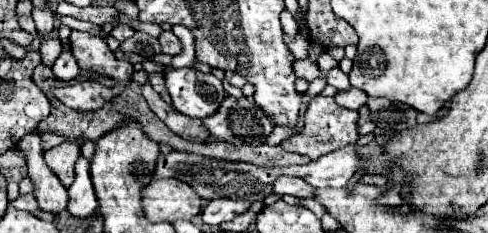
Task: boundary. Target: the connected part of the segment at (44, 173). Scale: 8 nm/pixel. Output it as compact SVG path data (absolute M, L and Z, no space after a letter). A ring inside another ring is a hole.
M29 134L25 136L17 148L25 154L29 178L35 186L35 198L41 210L45 212L61 212L67 208L67 188L59 182L59 178L47 168L45 158L43 158L43 148L41 148L41 138L39 134Z

